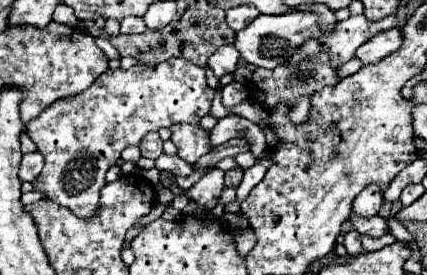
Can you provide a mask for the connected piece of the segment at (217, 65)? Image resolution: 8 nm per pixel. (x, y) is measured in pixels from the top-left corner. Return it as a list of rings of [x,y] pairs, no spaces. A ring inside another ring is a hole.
[[[229,44],[229,46],[223,46],[217,52],[213,52],[209,62],[207,62],[207,68],[211,68],[217,78],[233,72],[237,68],[237,50],[235,50],[235,46]]]

